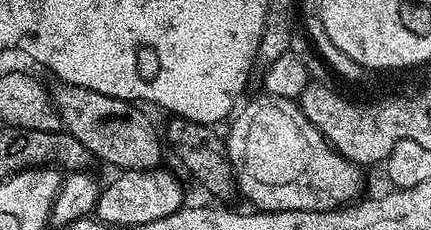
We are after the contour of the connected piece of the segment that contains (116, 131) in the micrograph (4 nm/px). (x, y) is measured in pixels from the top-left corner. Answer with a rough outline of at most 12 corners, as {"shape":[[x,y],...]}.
{"shape":[[57,85],[63,129],[117,171],[161,165],[135,102]]}

